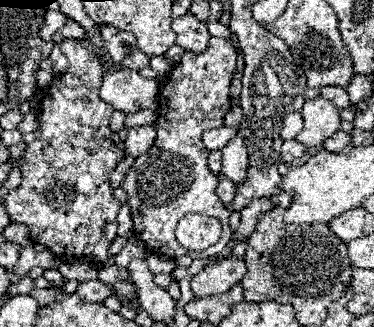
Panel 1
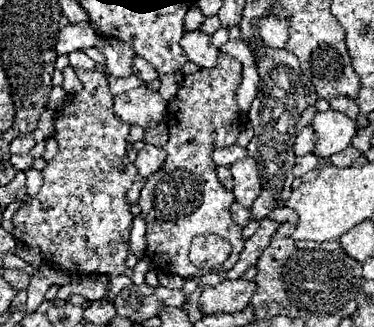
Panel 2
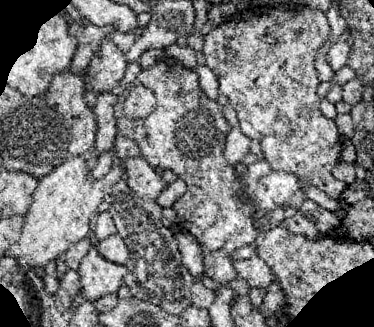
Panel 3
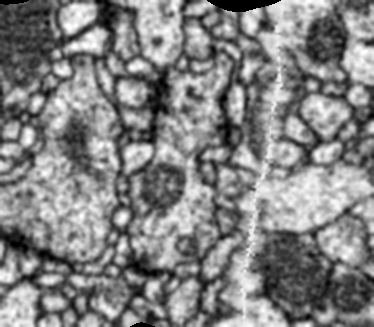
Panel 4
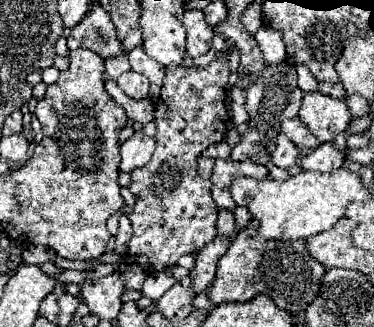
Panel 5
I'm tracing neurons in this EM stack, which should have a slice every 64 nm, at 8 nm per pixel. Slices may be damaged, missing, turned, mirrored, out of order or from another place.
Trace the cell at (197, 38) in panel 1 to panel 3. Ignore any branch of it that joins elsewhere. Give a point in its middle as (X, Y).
(255, 272)

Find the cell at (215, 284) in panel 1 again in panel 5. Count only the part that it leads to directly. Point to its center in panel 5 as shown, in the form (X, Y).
(175, 304)

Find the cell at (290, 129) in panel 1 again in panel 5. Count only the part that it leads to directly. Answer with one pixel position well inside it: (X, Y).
(301, 137)

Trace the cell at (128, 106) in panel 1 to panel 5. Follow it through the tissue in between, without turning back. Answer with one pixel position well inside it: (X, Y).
(136, 86)

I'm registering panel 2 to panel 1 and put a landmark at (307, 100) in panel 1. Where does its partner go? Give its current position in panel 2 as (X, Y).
(318, 116)

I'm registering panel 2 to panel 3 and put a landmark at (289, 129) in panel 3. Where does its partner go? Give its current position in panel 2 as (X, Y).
(95, 148)

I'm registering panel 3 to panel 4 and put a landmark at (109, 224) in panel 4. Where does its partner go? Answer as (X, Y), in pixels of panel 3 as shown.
(217, 73)

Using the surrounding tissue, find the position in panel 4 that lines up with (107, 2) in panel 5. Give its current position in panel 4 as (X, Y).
(106, 7)

